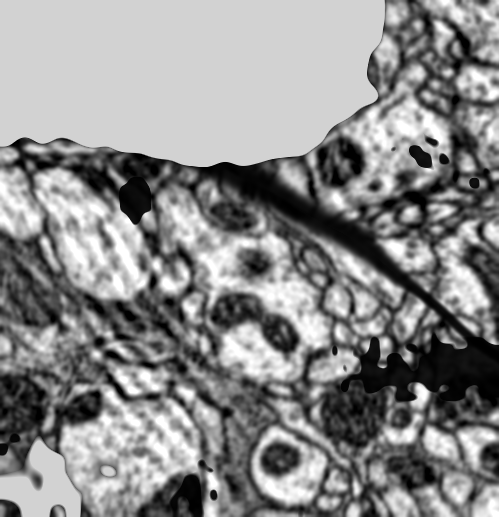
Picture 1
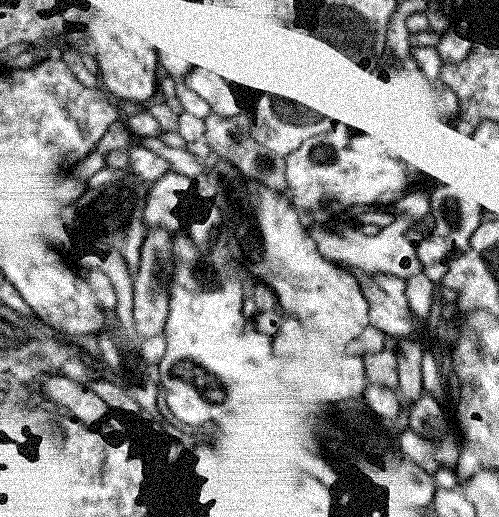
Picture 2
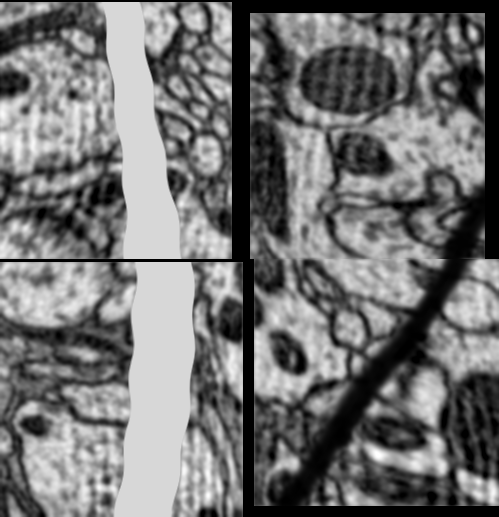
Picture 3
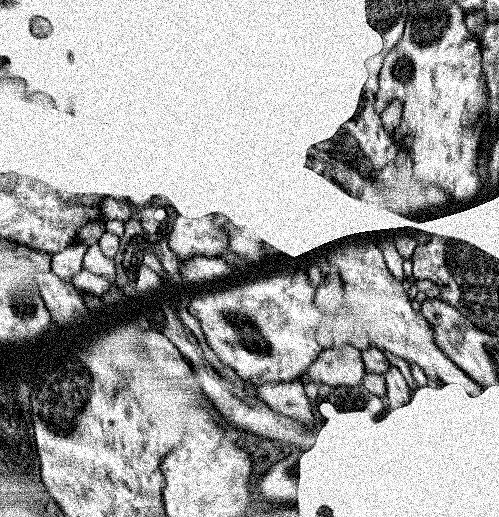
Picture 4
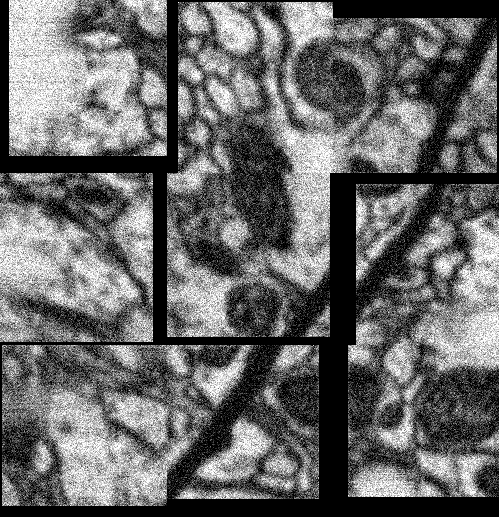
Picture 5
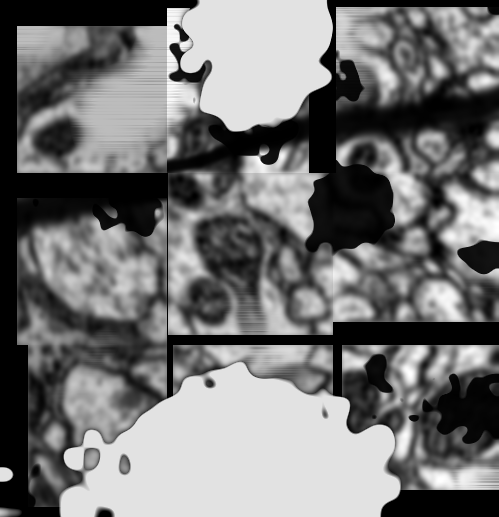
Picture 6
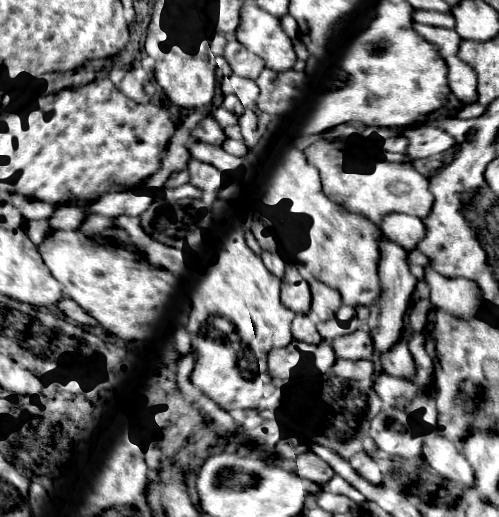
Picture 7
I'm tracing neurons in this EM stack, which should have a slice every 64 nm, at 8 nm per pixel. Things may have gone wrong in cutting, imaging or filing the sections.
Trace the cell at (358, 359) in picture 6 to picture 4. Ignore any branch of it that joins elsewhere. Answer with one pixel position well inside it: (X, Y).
(376, 386)

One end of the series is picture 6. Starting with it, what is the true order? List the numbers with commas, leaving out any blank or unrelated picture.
6, 5, 3, 1, 7, 2, 4

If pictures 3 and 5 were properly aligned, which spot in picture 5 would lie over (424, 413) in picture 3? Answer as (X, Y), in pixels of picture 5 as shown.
(411, 395)

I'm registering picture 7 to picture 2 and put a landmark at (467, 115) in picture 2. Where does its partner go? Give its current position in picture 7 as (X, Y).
(480, 89)

